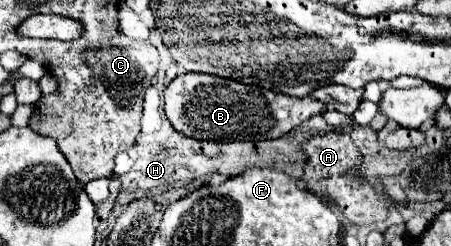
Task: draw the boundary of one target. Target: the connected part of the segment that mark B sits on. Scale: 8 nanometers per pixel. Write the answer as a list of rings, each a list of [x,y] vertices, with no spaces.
[[[180,74],[164,90],[164,112],[174,130],[196,140],[234,142],[280,138],[326,106],[312,96],[292,98],[212,74]]]

